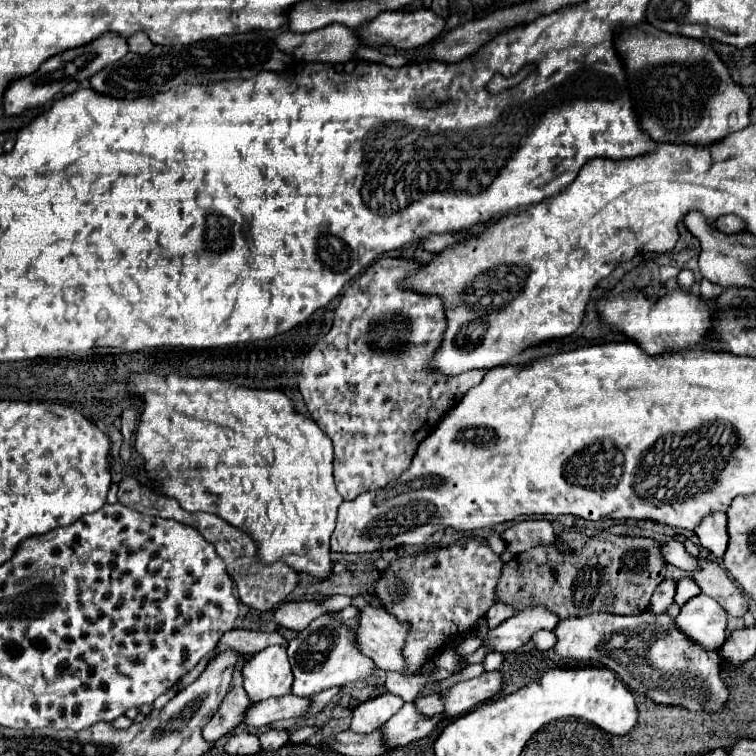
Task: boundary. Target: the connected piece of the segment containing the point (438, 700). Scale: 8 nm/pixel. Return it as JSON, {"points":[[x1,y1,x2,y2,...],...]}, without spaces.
{"points":[[429,695,421,701,415,703,417,709,421,709,425,715,435,715,435,713,441,713,443,707,445,707,445,697,443,695]]}

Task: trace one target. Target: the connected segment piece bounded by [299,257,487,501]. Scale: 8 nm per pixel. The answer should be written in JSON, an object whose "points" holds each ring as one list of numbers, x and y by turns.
{"points":[[383,257,359,275,341,297,331,331,305,355,299,373,299,391,305,405,309,407,311,403,313,421,333,441,335,485,346,501,395,481,413,463,417,447,439,425,443,415,447,415,471,387,479,385,487,373,485,369,473,369,457,377,447,377,431,367,447,329,447,317,439,295,417,293,403,287,403,281,419,267,421,263,417,259]]}

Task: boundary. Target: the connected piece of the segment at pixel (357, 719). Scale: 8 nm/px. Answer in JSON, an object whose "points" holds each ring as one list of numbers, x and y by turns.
{"points":[[383,693,379,697,373,697,353,709,349,729,353,733,371,733,373,729,383,727,401,707,403,699,393,693]]}

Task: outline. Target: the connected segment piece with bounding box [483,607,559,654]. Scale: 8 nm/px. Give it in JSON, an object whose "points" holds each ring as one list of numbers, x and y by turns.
{"points":[[545,607,541,609,527,609,521,615,513,615,501,625,493,627,487,631,487,637,483,641,483,647,487,647,491,653,507,654,515,651,517,647,529,643,531,635,539,629,553,629,557,625,559,617,547,611]]}

